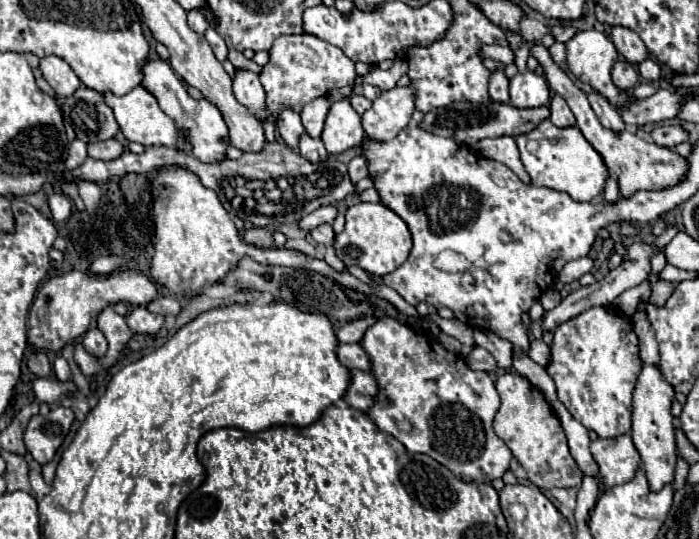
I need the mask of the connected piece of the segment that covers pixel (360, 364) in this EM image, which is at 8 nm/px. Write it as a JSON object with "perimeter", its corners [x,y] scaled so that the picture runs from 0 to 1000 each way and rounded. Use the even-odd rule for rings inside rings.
{"perimeter":[[[508,636],[508,640],[485,640],[482,644],[482,662],[499,685],[531,688],[531,666],[528,666],[528,659],[522,655],[522,647],[514,636]]]}

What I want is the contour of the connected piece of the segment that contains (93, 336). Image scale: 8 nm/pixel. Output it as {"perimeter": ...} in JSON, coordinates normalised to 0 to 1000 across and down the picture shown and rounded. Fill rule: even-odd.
{"perimeter":[[[127,610],[122,622],[119,622],[119,644],[127,659],[144,666],[150,662],[153,655],[153,633],[147,625],[147,618],[142,610]]]}

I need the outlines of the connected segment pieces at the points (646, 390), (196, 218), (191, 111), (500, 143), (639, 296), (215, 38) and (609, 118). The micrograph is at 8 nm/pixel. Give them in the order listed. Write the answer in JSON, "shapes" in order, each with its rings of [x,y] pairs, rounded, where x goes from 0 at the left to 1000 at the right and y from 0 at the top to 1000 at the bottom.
{"shapes":[[[[920,673],[917,692],[911,699],[908,722],[906,722],[906,822],[917,844],[917,855],[923,863],[926,892],[934,911],[946,907],[948,900],[963,892],[966,881],[966,852],[969,852],[969,829],[966,829],[966,800],[963,800],[963,770],[960,751],[966,744],[963,718],[951,707],[948,692],[940,677]]],[[[253,310],[233,314],[219,332],[219,365],[222,365],[222,380],[219,380],[219,395],[222,395],[222,473],[216,481],[216,499],[213,503],[216,503],[216,518],[222,525],[227,525],[230,532],[239,532],[242,540],[247,540],[247,547],[253,555],[270,555],[270,551],[285,547],[290,536],[308,529],[313,518],[322,518],[322,510],[328,503],[333,503],[348,477],[359,477],[362,484],[368,484],[373,492],[405,492],[405,495],[448,499],[454,506],[462,506],[462,510],[485,521],[494,532],[511,536],[511,540],[534,547],[534,551],[554,555],[577,584],[594,588],[599,596],[611,592],[617,603],[628,607],[634,618],[651,625],[662,640],[677,640],[680,636],[677,633],[677,607],[671,607],[671,603],[665,603],[654,592],[631,592],[622,581],[611,584],[611,588],[602,588],[599,577],[591,566],[585,566],[565,536],[557,536],[554,529],[528,532],[528,529],[522,529],[519,521],[508,518],[499,506],[476,503],[459,481],[436,477],[436,473],[422,469],[422,466],[391,462],[391,458],[388,462],[373,462],[373,458],[365,458],[365,455],[353,455],[345,443],[345,436],[339,432],[328,395],[319,388],[310,362],[302,351],[293,351],[279,321],[270,321],[270,317],[253,314]]],[[[230,109],[210,113],[205,132],[207,132],[207,143],[205,143],[202,158],[222,176],[222,184],[227,187],[227,199],[250,224],[253,239],[265,250],[268,265],[273,269],[276,291],[290,302],[319,299],[322,280],[328,273],[328,247],[325,247],[325,232],[322,232],[313,202],[305,191],[299,191],[296,184],[288,184],[288,187],[273,184],[262,161],[259,147],[247,135],[247,128],[242,124],[239,113],[230,113]]],[[[711,254],[711,258],[694,258],[694,262],[685,262],[680,273],[677,273],[682,284],[688,284],[688,291],[700,291],[700,295],[708,295],[720,306],[725,306],[748,340],[760,343],[760,332],[742,295],[742,280],[740,280],[740,265],[734,254]]],[[[927,519],[916,529],[888,544],[876,562],[876,571],[884,584],[904,588],[916,560],[924,560],[930,549],[931,531]]],[[[299,50],[299,54],[293,58],[293,72],[296,72],[296,80],[302,83],[302,91],[305,91],[310,113],[319,117],[319,113],[325,109],[325,83],[322,83],[319,69],[316,69],[305,50]]],[[[848,169],[848,173],[840,173],[840,184],[843,184],[845,202],[857,217],[857,224],[863,228],[863,236],[871,236],[877,243],[891,243],[894,239],[894,228],[888,224],[886,210],[877,202],[877,195],[863,176]]]]}

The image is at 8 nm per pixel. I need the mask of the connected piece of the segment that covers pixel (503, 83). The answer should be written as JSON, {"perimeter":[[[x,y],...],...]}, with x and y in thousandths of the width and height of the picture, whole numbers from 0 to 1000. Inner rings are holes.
{"perimeter":[[[720,128],[702,132],[700,176],[702,176],[705,187],[728,187],[728,147],[720,135]]]}

